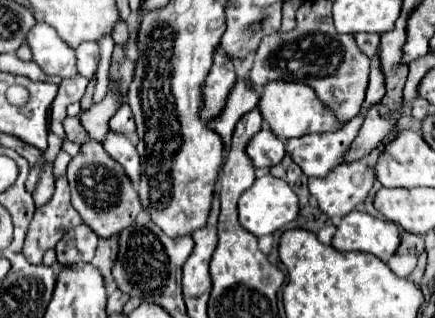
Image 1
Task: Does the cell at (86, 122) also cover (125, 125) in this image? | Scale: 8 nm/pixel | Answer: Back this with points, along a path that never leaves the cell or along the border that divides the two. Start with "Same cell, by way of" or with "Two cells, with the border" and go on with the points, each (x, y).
Two cells, with the border (110, 131), (108, 125), (109, 120), (114, 116), (114, 113), (117, 112), (119, 106), (121, 106), (122, 103)

